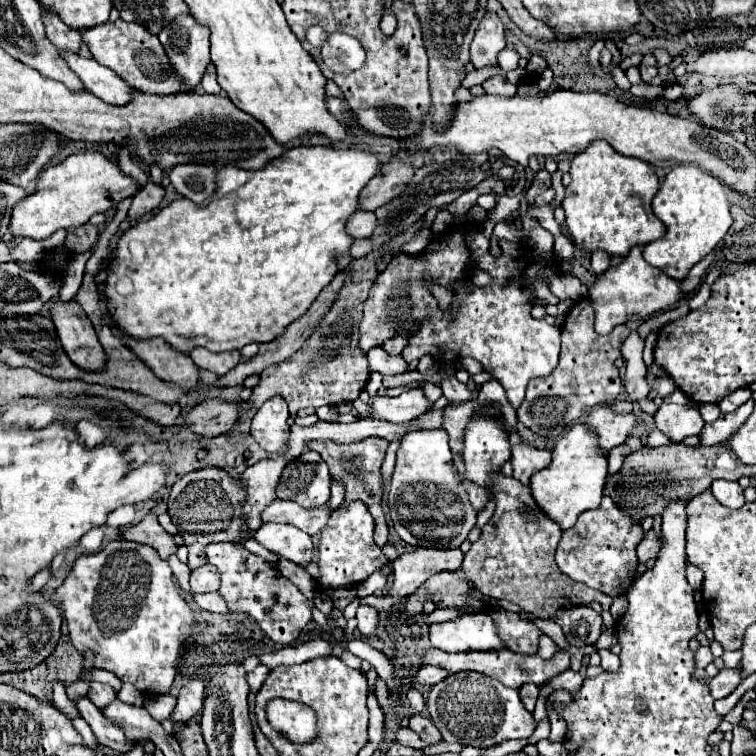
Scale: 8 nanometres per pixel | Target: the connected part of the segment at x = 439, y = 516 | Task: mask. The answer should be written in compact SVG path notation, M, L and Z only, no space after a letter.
M414 430L402 438L392 486L388 494L390 516L398 536L412 546L456 548L476 524L476 510L460 484L460 476L452 466L448 436L438 430Z

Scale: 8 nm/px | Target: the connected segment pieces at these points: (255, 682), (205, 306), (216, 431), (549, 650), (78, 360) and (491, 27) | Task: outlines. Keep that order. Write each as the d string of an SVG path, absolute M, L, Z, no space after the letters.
M258 664L252 672L246 674L246 680L248 680L248 686L250 686L250 694L248 694L250 712L254 712L254 696L256 696L256 692L260 690L260 686L264 684L264 680L268 678L268 674L270 674L270 668L264 666L264 664Z
M334 144L322 146L294 146L280 158L272 160L260 170L242 170L242 168L222 168L216 176L216 190L210 198L202 204L194 204L188 198L178 198L148 220L140 220L132 226L118 242L118 248L112 256L112 272L104 284L104 294L110 298L110 314L114 316L116 324L134 338L154 338L162 336L168 344L176 350L190 352L194 346L204 346L210 352L224 352L224 350L242 350L250 342L266 342L274 336L282 334L286 324L300 318L310 304L318 298L318 294L332 282L338 274L338 254L350 254L354 238L346 232L348 218L358 210L358 194L360 190L378 174L380 160L374 152L366 148L340 148Z
M212 388L208 392L208 400L198 404L188 414L188 426L192 432L200 436L220 436L234 426L236 418L238 418L238 408L218 398L218 392Z
M542 634L540 636L540 642L538 642L538 656L542 656L542 658L548 658L548 656L554 656L554 652L558 650L558 646L546 636L546 634Z
M54 300L50 314L62 348L66 350L70 360L84 370L102 370L106 362L104 350L82 306L78 306L78 302L74 300Z
M486 14L470 44L470 62L476 70L498 66L498 54L504 50L504 26L496 14Z

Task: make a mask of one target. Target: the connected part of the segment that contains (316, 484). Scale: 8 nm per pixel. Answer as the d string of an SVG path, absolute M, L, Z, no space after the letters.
M312 450L292 460L278 484L278 498L294 500L306 508L322 506L330 500L330 472L326 462Z

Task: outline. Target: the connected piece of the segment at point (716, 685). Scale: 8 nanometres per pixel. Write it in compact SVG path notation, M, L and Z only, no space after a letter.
M732 668L732 670L720 670L718 676L714 676L710 680L710 694L712 698L724 698L728 696L738 684L742 682L742 672L740 668Z

